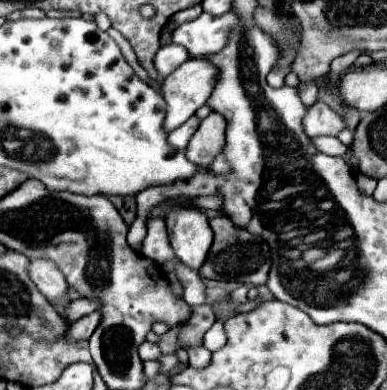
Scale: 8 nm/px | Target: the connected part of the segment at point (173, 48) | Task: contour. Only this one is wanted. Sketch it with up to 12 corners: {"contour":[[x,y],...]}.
{"contour":[[178,44],[162,46],[154,56],[158,74],[172,74],[188,54]]}

